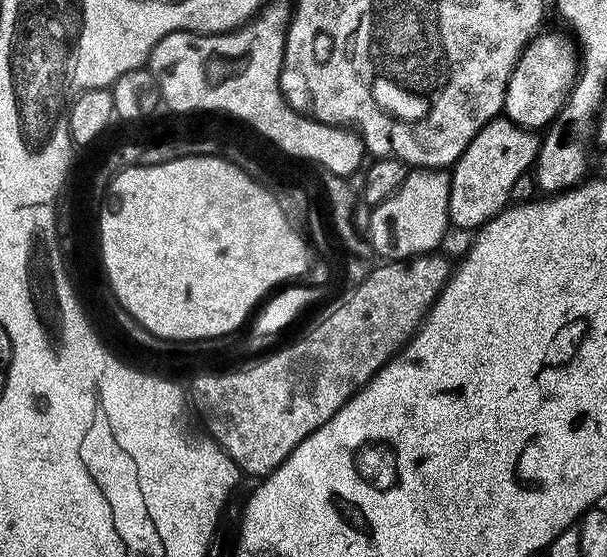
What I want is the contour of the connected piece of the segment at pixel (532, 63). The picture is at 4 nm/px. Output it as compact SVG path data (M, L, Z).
M542 32L531 38L520 60L516 60L516 68L512 68L512 76L506 89L504 114L517 126L525 126L535 132L541 131L554 121L570 95L578 75L578 52L575 43L565 33L562 34Z

